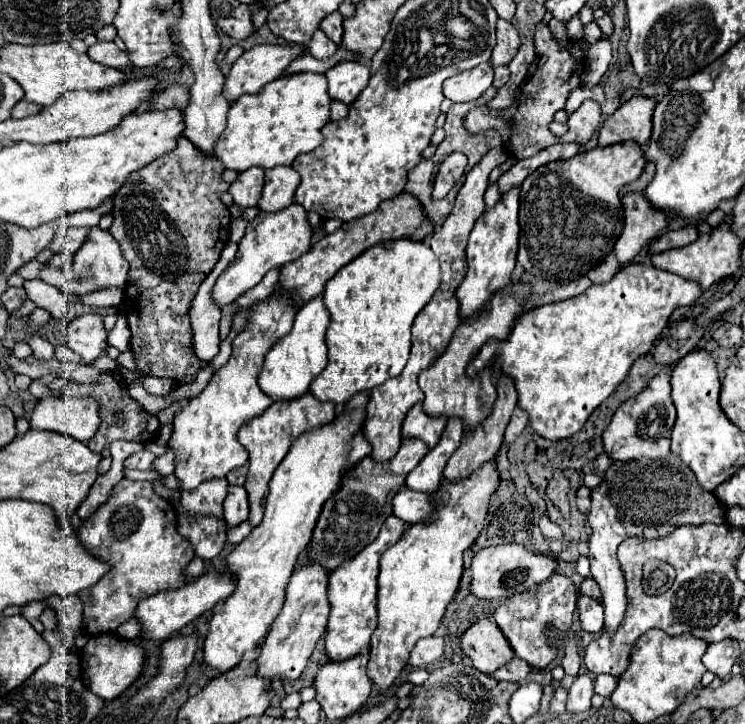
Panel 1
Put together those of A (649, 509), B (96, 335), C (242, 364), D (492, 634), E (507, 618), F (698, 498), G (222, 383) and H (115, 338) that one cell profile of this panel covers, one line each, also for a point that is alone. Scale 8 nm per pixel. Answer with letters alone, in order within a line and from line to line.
A F
B
C G
D
E
H

